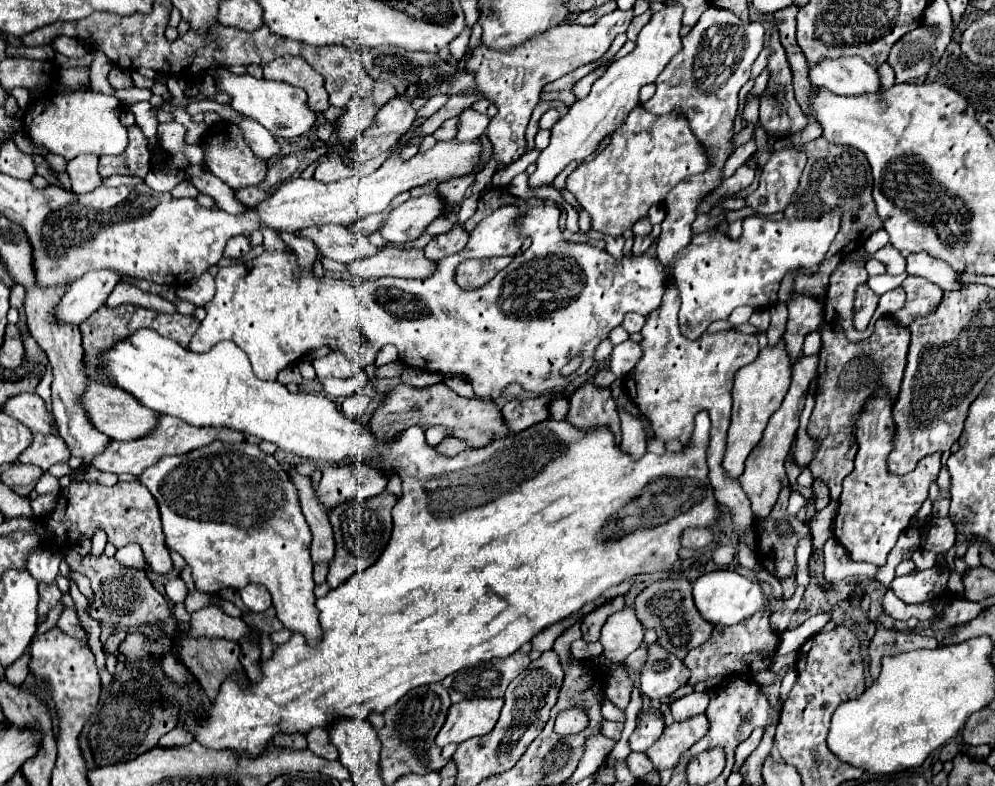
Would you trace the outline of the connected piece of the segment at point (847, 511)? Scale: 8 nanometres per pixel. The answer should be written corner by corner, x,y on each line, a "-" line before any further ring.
878,390
872,398
868,398
858,422
856,422
856,438
858,438
858,454
856,466
852,474
844,478
844,488
840,494
840,508
834,520
834,536
846,548
850,560
854,562
872,562
886,564
888,552
898,542
902,530
906,530
928,498
930,484
938,478
940,472
940,454
930,454
906,476
892,476
886,470
886,456
892,450
894,422
892,422
892,406
886,390

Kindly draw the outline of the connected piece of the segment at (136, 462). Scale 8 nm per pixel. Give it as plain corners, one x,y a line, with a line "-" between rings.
160,416
158,422
158,430
154,430
150,436
146,438
138,438
132,442
110,442
108,450
104,454
100,454
100,458
92,460
92,466
104,472
114,472
114,474
142,474
146,468
154,466
160,462
160,458
164,456
184,456
192,450
198,450
202,446
212,444
214,440
220,442
228,442
228,444
236,444
236,442
244,442
244,434
236,432
236,430
228,430
228,428
196,428
196,426
188,426
188,422
180,420
180,418
172,418
172,416

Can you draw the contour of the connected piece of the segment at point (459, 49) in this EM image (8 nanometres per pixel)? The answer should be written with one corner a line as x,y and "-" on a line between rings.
464,28
464,32
454,42
450,42
448,48
450,48
450,56
452,58
460,60
464,56
464,52
468,50
468,38
470,38
470,28

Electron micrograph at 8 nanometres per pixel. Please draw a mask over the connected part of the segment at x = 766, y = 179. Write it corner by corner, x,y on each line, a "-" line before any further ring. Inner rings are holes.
780,148
776,150
766,168
760,172
758,188
746,196
746,206
750,206
756,212
766,212
766,216
774,212
784,212
790,204
792,194
798,188
802,170
804,170
806,158
804,152

